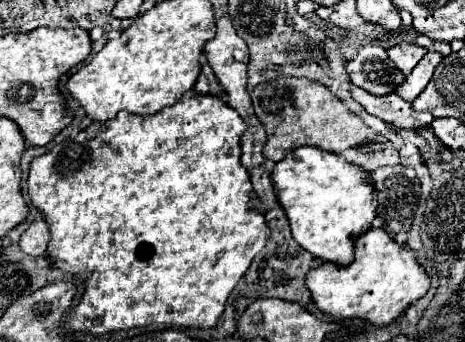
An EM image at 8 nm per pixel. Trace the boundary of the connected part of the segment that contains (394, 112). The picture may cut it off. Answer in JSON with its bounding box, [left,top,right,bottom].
[351,85,433,129]

